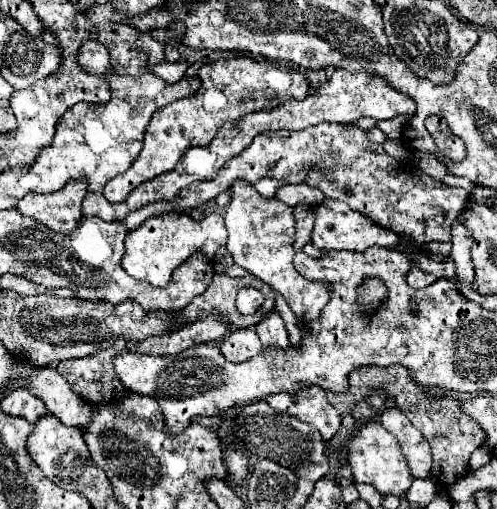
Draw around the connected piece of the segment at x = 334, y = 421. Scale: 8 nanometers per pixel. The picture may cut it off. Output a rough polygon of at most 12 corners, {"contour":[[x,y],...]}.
{"contour":[[316,385],[265,400],[274,410],[314,425],[324,441],[342,421]]}

